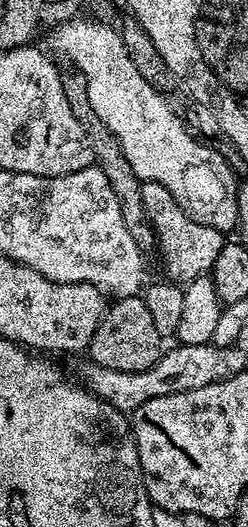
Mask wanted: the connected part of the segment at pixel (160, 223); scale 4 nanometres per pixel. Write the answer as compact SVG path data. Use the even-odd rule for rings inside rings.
M141 181L141 189L145 211L156 232L158 253L164 256L163 276L169 281L187 283L211 274L214 259L218 259L218 251L222 251L226 244L225 234L214 227L206 227L206 223L190 219L188 212L176 202L170 191L166 191L166 187L162 187L162 183Z

